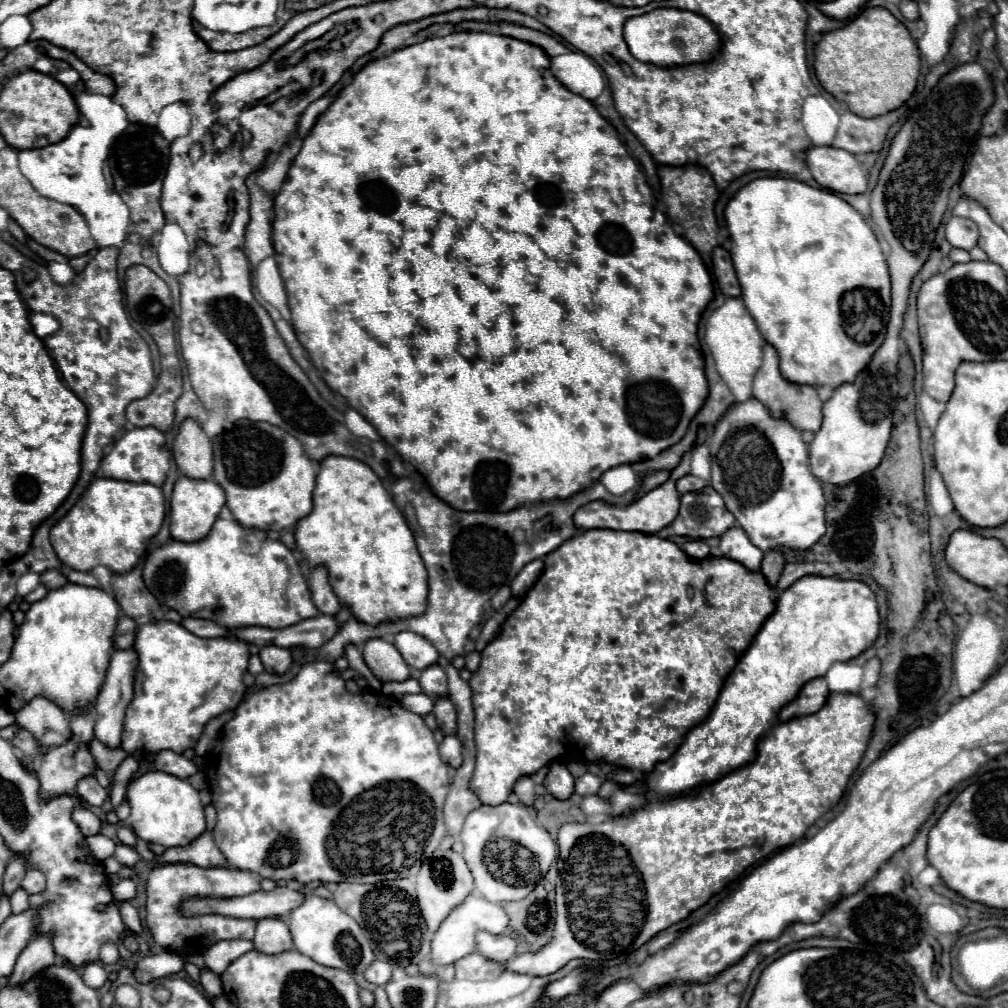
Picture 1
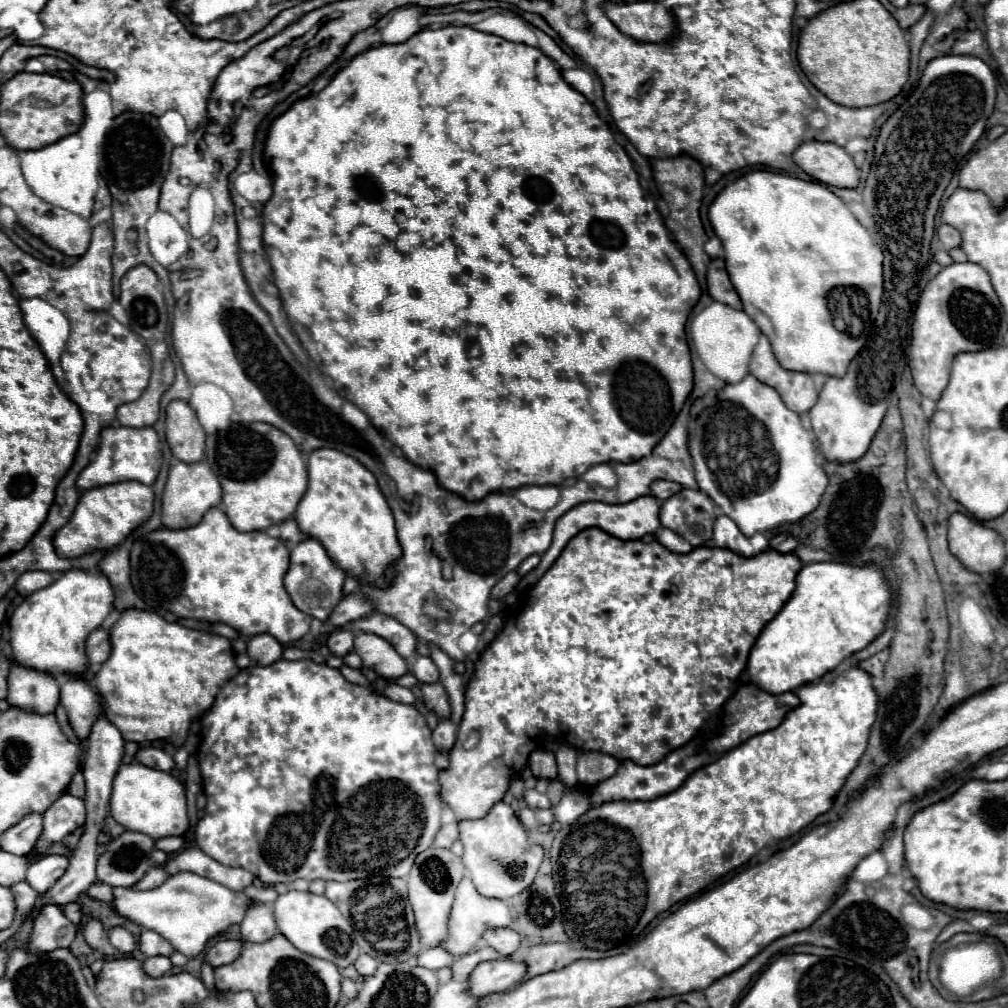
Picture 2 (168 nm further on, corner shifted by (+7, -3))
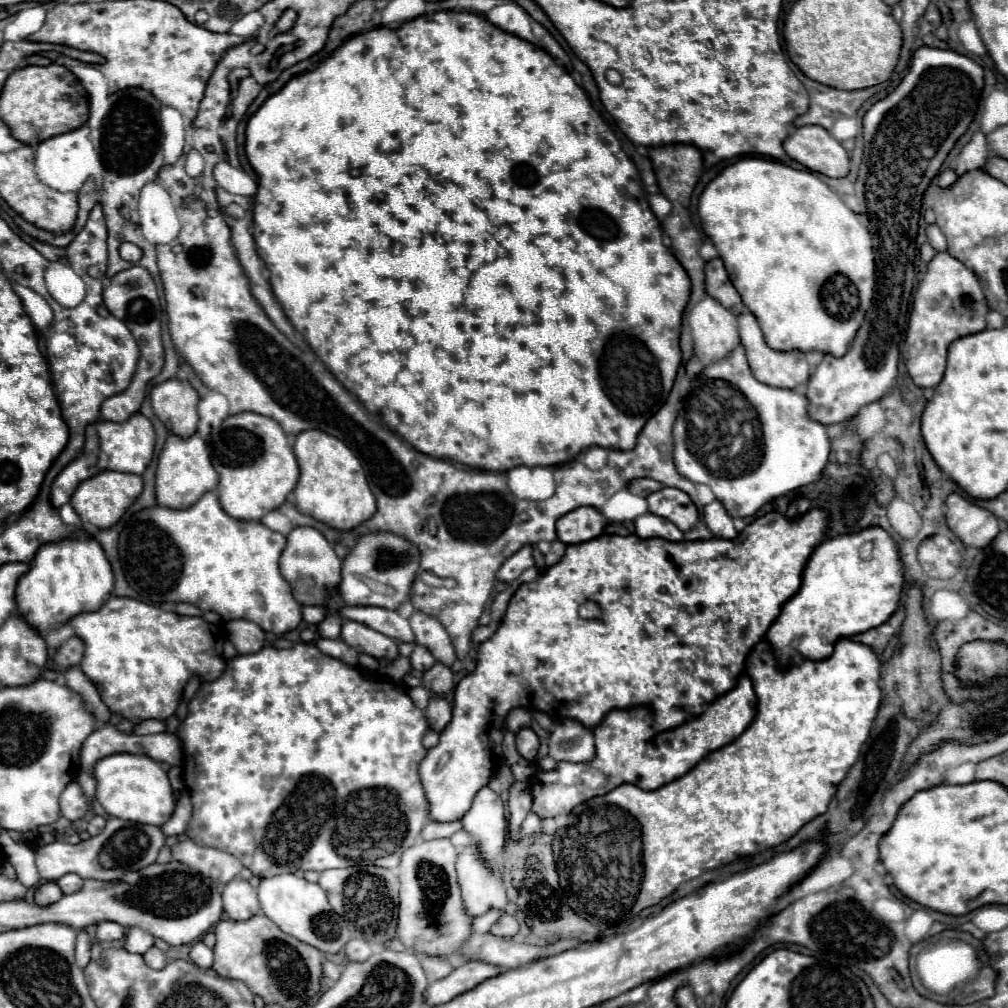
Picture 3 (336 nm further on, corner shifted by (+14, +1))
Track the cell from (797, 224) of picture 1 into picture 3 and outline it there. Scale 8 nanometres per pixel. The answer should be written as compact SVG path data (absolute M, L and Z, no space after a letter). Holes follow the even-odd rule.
M744 157L742 161L738 159L736 163L728 165L718 177L714 177L708 185L706 191L702 191L700 195L700 203L698 203L698 215L702 221L702 229L708 235L710 229L710 239L716 245L720 259L726 263L726 271L736 287L736 291L742 295L744 305L754 313L754 317L758 319L764 339L770 347L774 347L776 351L822 351L822 353L830 353L834 357L842 357L848 351L848 345L852 343L866 309L872 303L872 295L874 295L874 249L872 249L872 239L868 229L858 221L856 213L852 209L846 207L846 203L824 183L820 181L814 173L810 171L802 171L802 169L794 169L788 165L782 165L778 161L772 159L762 159L762 157Z

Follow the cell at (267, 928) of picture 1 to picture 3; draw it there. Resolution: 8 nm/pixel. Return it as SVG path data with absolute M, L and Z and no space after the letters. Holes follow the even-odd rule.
M234 877L230 883L224 885L222 903L224 903L224 911L234 921L250 919L260 911L256 889L246 879L240 877Z

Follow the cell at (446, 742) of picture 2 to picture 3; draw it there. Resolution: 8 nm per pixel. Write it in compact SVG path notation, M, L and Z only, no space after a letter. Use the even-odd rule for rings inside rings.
M432 695L426 707L426 719L434 731L442 731L452 719L452 705L444 697Z

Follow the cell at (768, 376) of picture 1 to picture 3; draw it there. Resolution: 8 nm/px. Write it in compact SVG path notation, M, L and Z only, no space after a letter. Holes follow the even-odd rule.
M742 313L738 317L738 333L740 333L740 341L746 349L750 369L758 381L772 385L772 387L782 387L782 389L796 389L808 381L810 365L806 361L806 355L802 351L774 351L774 349L770 349L764 341L758 321L752 313Z

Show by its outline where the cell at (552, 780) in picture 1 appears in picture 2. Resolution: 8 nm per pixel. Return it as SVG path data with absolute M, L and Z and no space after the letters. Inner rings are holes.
M537 749L529 757L529 767L535 779L555 779L557 777L557 761L551 751Z

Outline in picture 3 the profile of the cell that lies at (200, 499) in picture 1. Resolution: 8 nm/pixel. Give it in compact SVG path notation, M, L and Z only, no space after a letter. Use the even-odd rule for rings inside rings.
M194 433L190 437L170 435L166 439L166 445L158 457L158 469L156 469L155 478L156 501L158 501L158 505L170 507L170 509L190 507L206 491L212 491L218 485L218 473L212 467L206 441L198 433Z

